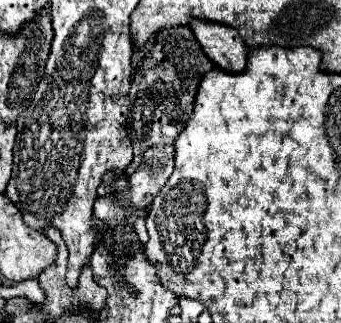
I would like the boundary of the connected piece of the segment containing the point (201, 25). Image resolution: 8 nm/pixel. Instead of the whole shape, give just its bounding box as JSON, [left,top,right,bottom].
[192,21,248,73]

